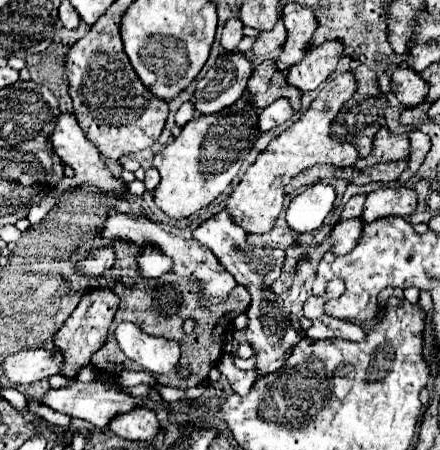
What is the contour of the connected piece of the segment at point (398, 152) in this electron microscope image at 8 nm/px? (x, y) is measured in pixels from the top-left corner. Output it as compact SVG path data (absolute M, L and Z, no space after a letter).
M380 128L374 136L372 142L372 152L370 156L358 160L354 164L354 168L366 168L366 166L374 166L374 164L382 164L382 162L398 162L398 160L406 160L406 152L410 152L410 144L406 144L406 134L394 136L390 132L386 132L386 128Z

